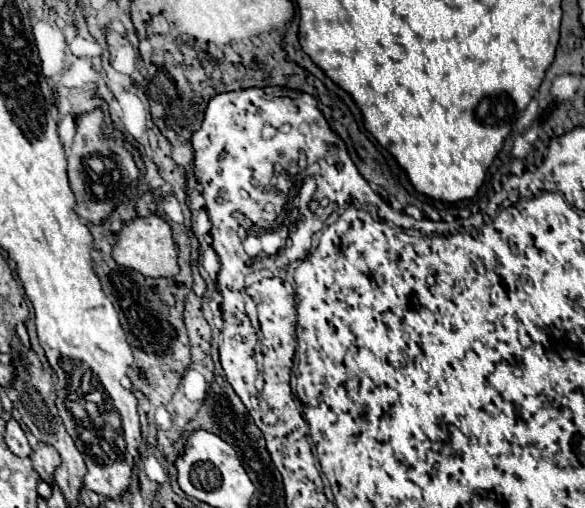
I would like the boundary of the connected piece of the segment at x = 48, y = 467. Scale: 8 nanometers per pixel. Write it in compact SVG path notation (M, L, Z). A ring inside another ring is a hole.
M39 442L39 448L33 450L31 454L31 460L33 460L33 468L39 472L39 476L49 484L53 486L55 482L55 468L61 464L61 458L57 456L57 452L53 448L49 448L47 444L41 444Z

